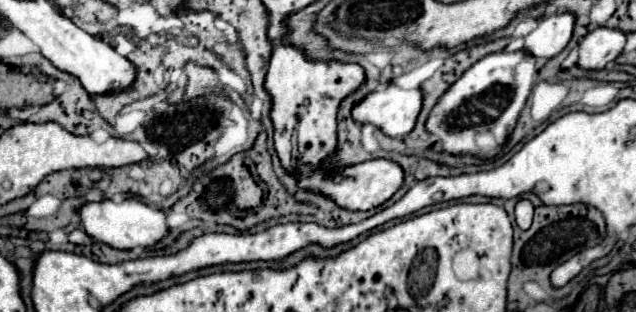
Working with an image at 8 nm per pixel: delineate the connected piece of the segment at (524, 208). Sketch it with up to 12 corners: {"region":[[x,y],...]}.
{"region":[[519,201],[515,207],[515,219],[521,229],[531,227],[533,205]]}

